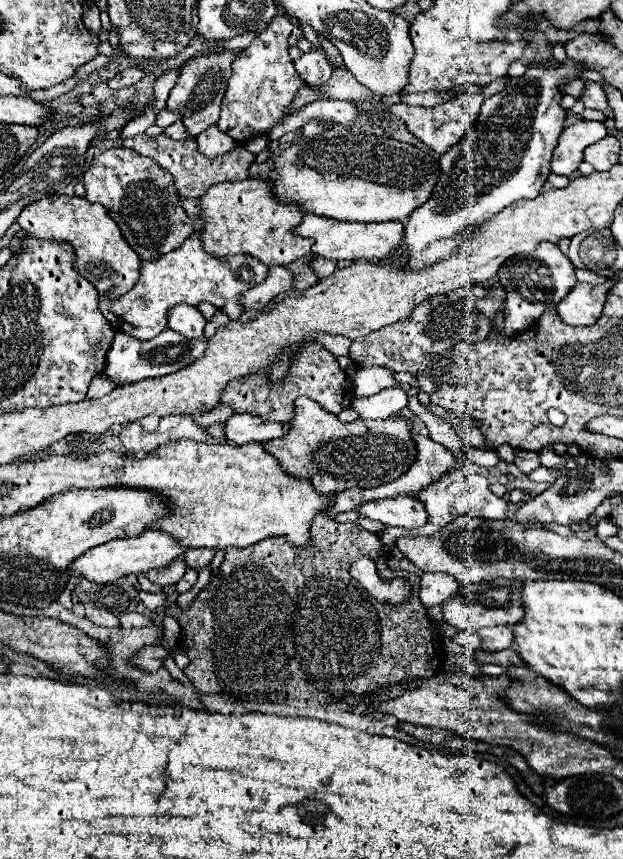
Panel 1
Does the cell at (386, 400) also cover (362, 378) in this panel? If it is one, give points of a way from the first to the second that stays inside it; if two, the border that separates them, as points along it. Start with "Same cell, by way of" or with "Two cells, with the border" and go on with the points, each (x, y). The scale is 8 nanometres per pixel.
Two cells, with the border (355, 397), (369, 398), (374, 396), (374, 394), (379, 394), (382, 390), (385, 390), (386, 388), (391, 388), (397, 385)

